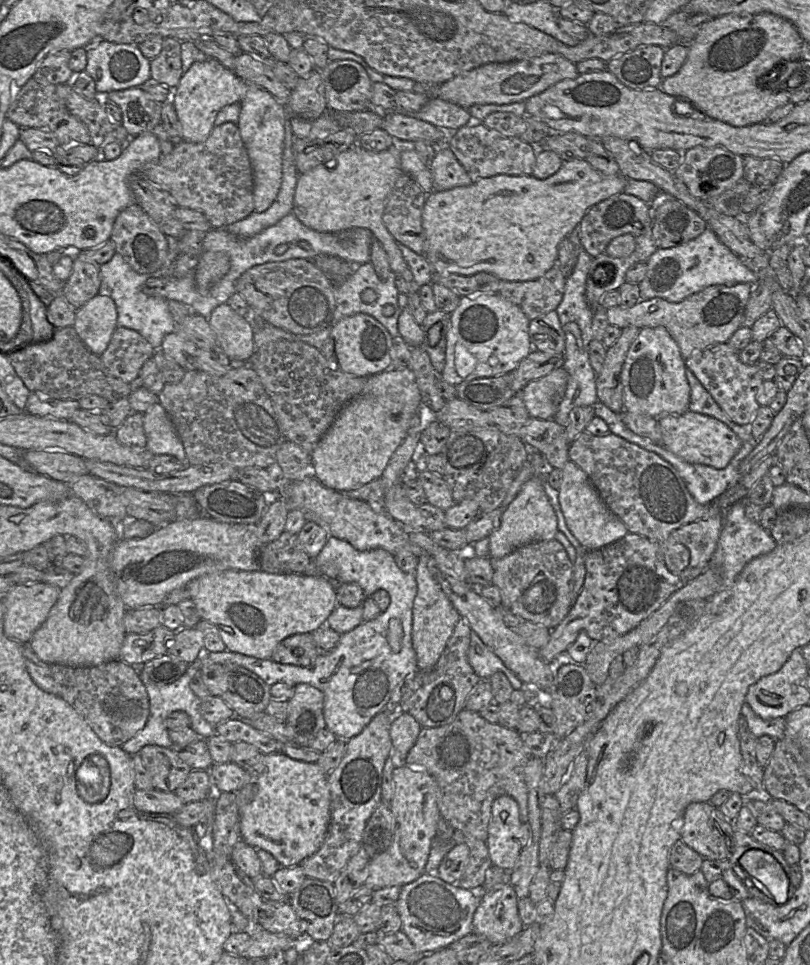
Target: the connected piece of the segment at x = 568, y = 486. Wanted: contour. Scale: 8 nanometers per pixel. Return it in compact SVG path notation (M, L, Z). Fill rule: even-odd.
M572 461L562 469L559 502L568 528L586 551L603 548L629 533L622 520L602 500L588 475Z

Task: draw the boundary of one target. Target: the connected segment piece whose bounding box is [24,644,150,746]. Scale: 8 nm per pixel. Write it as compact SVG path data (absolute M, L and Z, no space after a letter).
M26 644L24 660L35 684L69 703L105 743L121 746L146 725L150 704L145 684L139 670L120 658L96 666L70 667L41 661Z

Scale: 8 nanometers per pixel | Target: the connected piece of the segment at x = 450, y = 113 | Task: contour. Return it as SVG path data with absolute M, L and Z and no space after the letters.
M430 98L421 110L405 115L421 119L447 132L454 132L471 121L468 109L440 98Z

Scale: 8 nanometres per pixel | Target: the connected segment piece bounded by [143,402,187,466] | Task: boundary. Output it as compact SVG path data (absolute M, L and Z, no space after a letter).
M156 402L143 413L146 448L155 455L172 455L184 466L187 457L183 443L164 407Z

